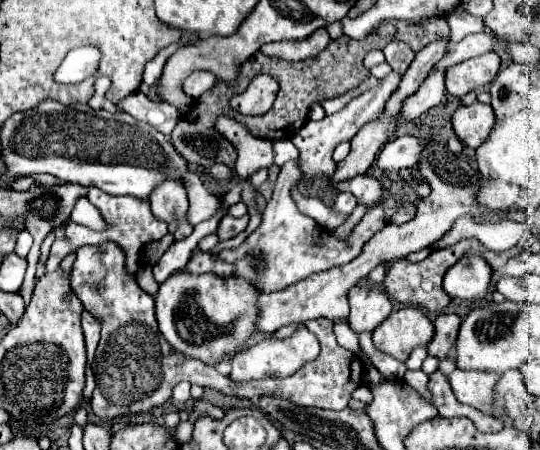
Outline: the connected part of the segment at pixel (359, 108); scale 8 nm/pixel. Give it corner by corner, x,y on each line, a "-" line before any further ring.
402,73
386,75
384,79
380,79
380,85
376,85
376,87
368,89
366,93
362,93
360,97
352,99
342,111
338,111
338,113
334,113
330,117
324,117
322,121
308,121
292,137
292,143
300,151
300,165
302,165
302,171
304,171
304,181
314,181
314,179
320,179
320,177
330,177
334,173
334,169
336,169
336,163
332,161
334,147
338,143
342,143
342,141
350,141
366,123
378,119
384,113
386,101
398,89
400,79
402,79

